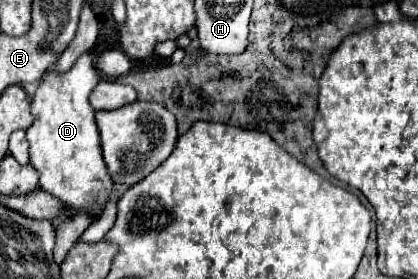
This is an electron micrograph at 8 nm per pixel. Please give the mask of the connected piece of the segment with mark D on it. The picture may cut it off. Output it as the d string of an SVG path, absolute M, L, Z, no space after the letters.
M92 53L80 57L64 75L46 71L32 99L34 123L26 131L30 143L30 165L38 171L40 189L62 201L62 205L70 207L74 213L86 213L88 209L92 219L102 215L102 207L114 189L106 163L102 163L98 127L88 103L88 95L98 81L100 75L92 63Z

